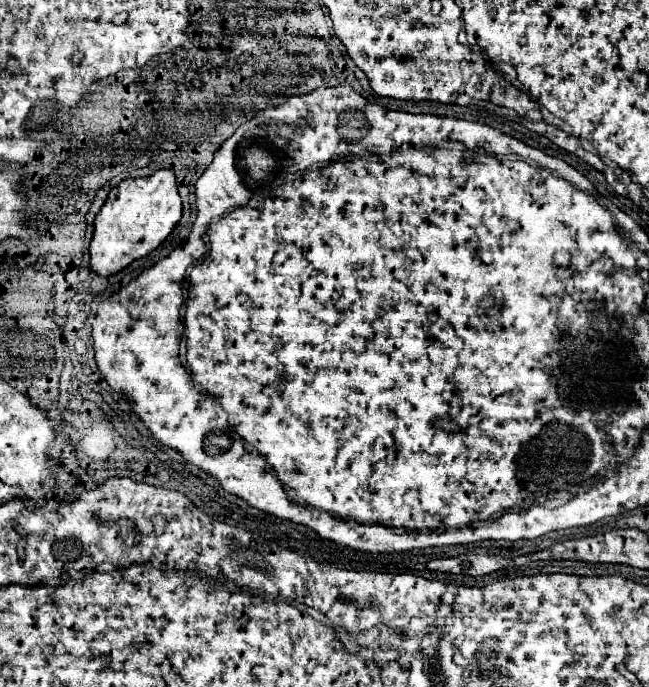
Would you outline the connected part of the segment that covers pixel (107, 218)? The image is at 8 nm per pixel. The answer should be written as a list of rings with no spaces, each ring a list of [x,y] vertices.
[[[157,170],[145,178],[127,178],[119,182],[95,216],[95,232],[89,246],[91,270],[101,276],[111,276],[133,260],[147,256],[171,234],[181,214],[183,206],[173,170]]]

